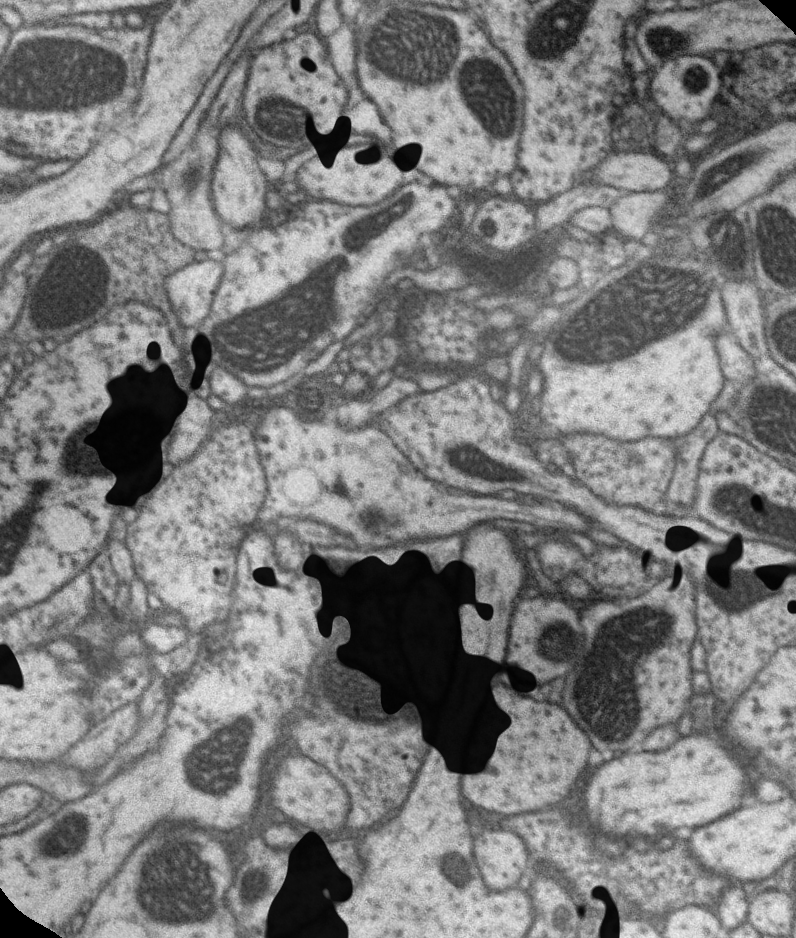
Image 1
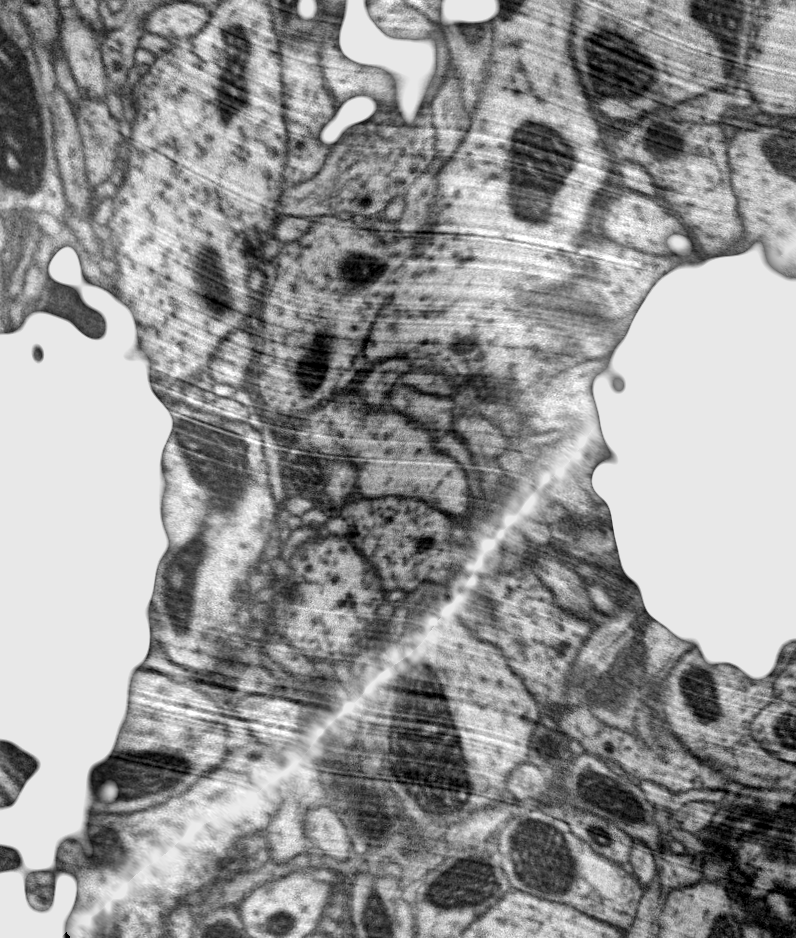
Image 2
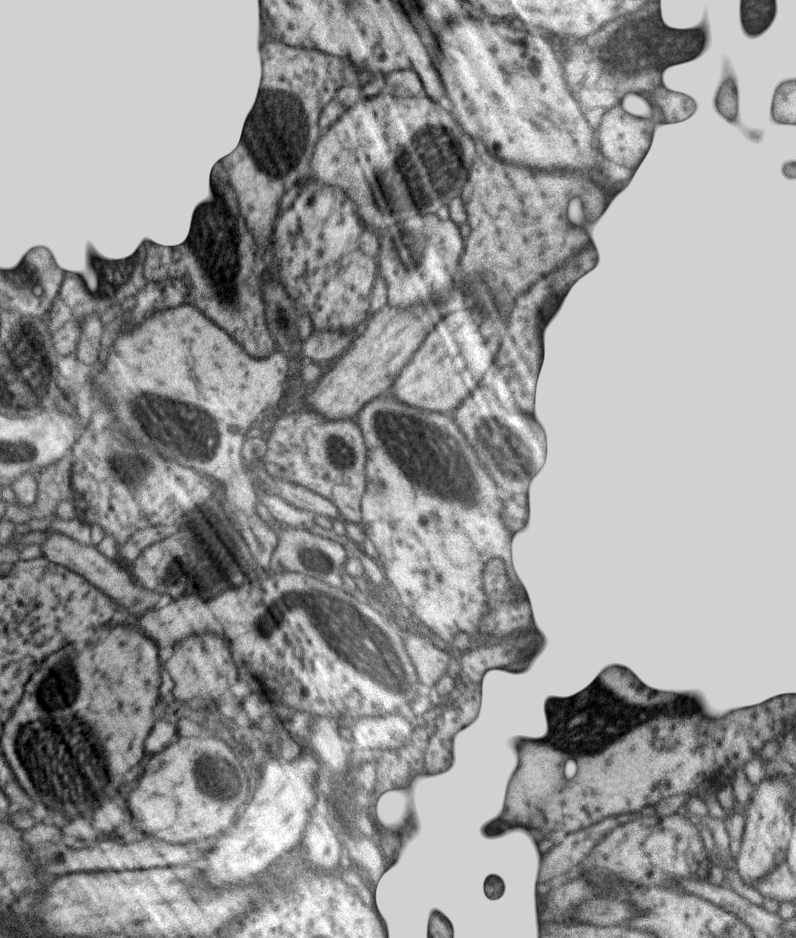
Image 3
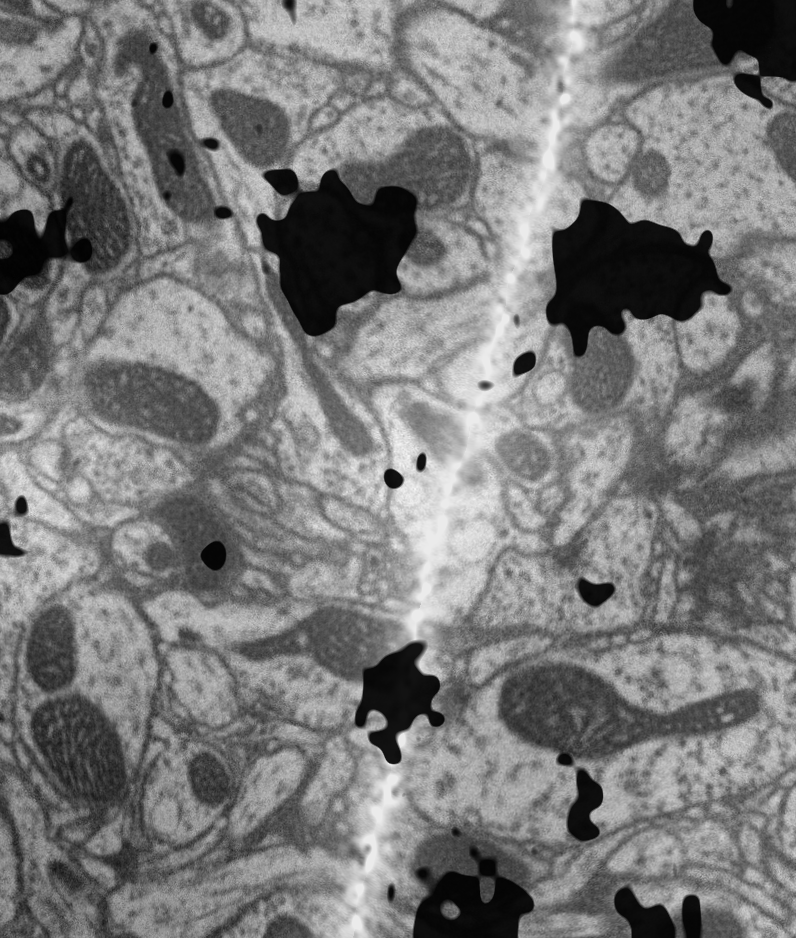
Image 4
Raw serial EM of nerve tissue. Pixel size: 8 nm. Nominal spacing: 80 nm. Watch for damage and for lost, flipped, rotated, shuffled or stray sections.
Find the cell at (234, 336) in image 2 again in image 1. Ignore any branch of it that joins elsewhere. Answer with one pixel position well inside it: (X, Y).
(192, 430)

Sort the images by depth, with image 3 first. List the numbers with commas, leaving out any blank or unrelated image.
3, 4, 1, 2

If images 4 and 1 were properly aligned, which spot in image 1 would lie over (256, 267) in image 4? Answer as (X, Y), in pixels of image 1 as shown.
(623, 499)

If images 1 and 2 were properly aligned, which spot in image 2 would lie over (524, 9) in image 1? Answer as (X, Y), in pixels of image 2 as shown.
(68, 861)

